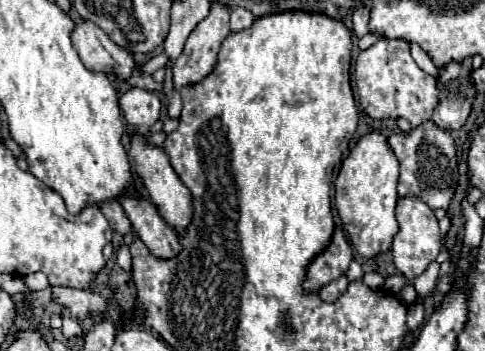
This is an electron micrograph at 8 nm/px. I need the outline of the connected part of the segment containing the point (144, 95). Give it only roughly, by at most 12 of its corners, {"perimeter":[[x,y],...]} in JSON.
{"perimeter":[[131,87],[119,95],[129,137],[159,119],[155,93]]}

